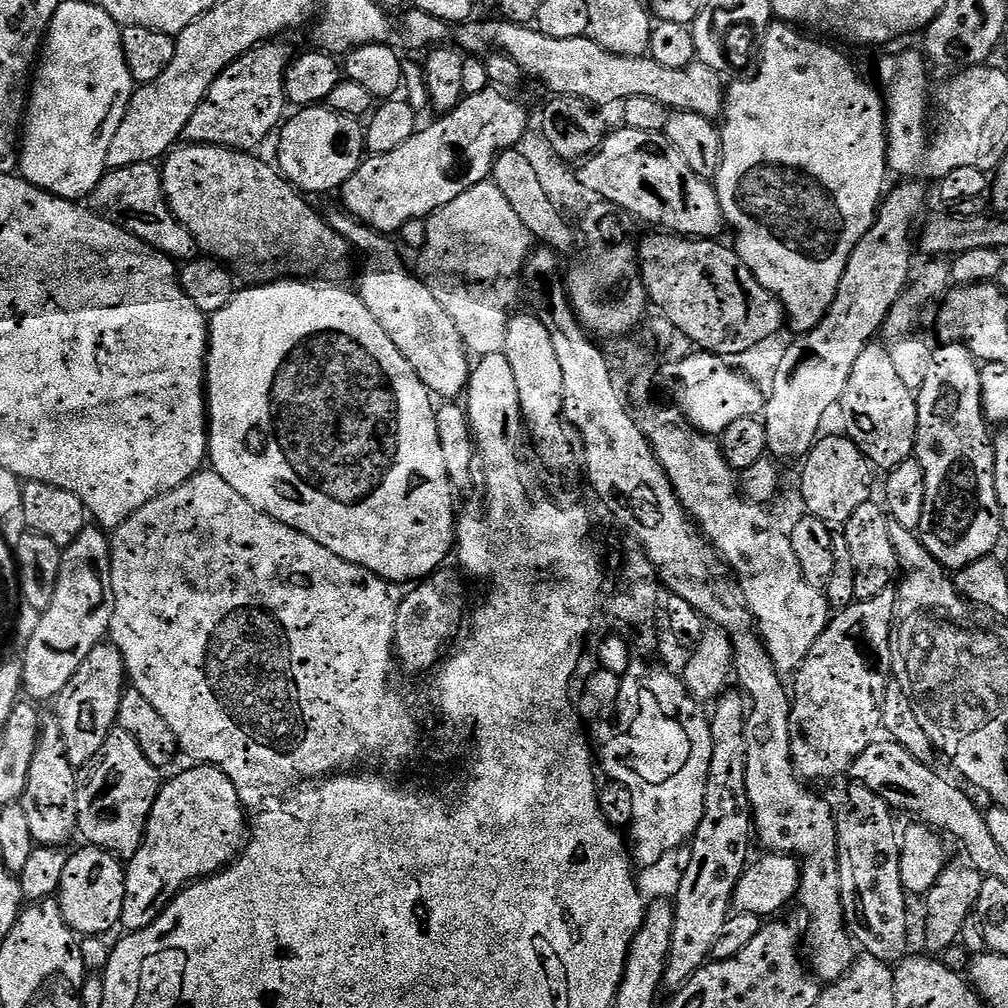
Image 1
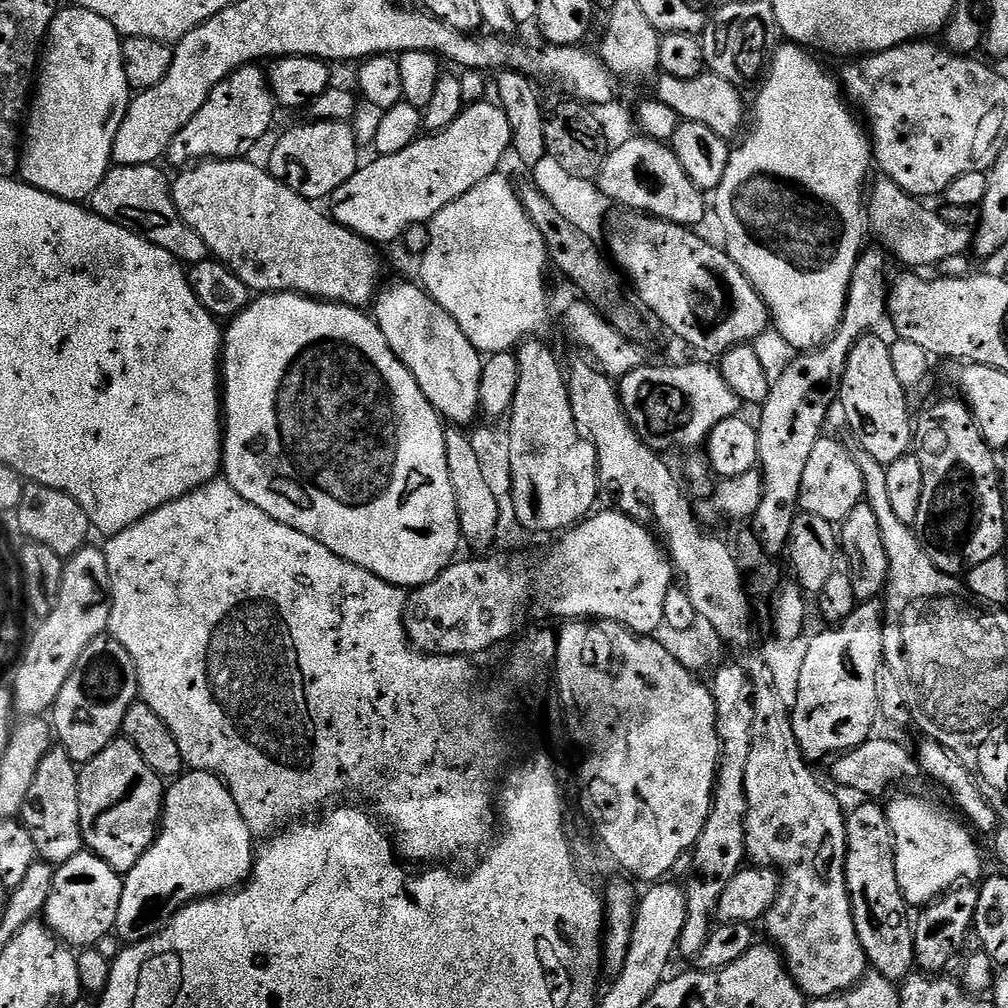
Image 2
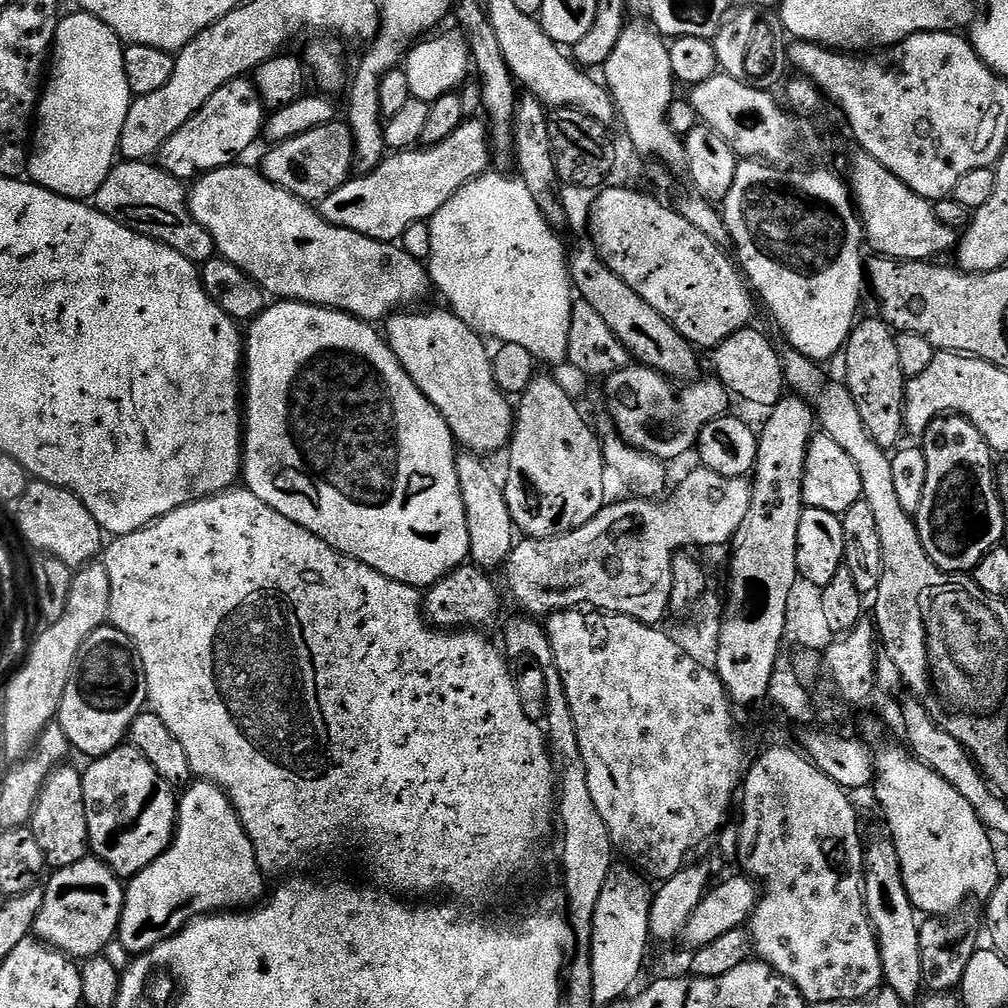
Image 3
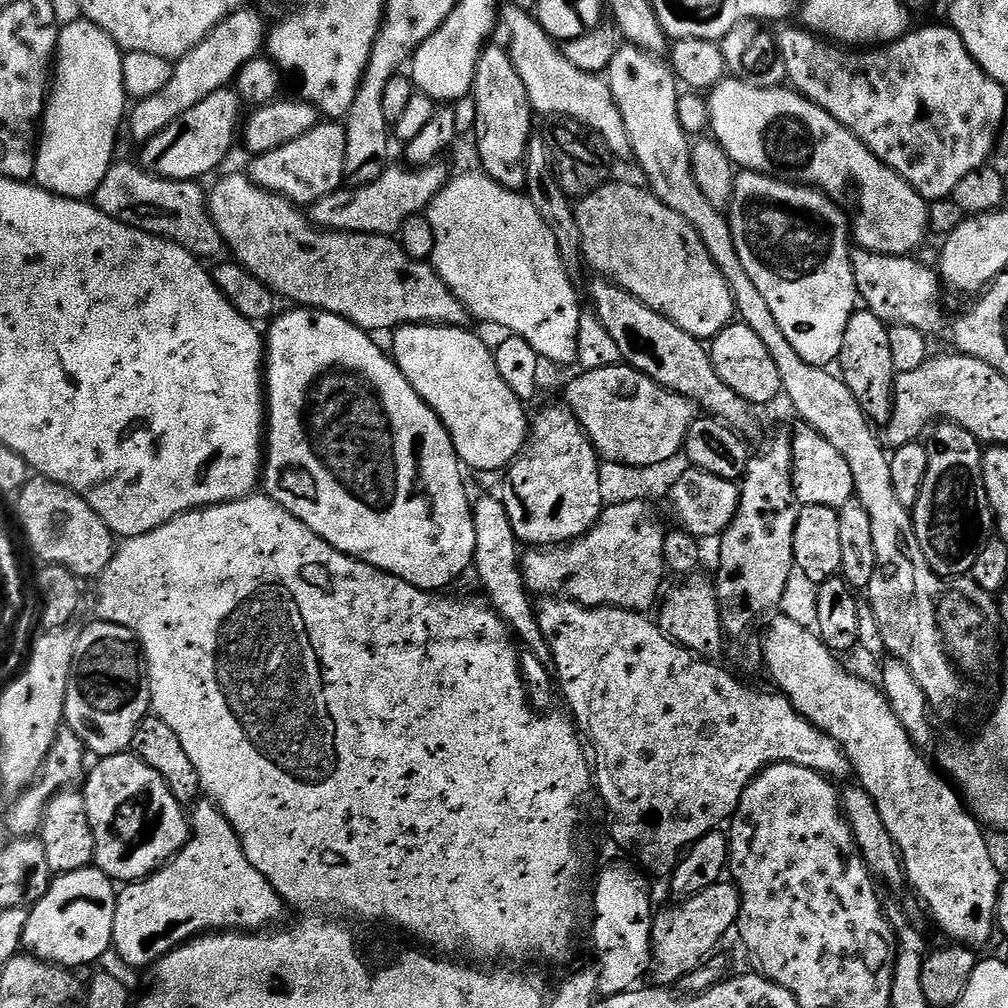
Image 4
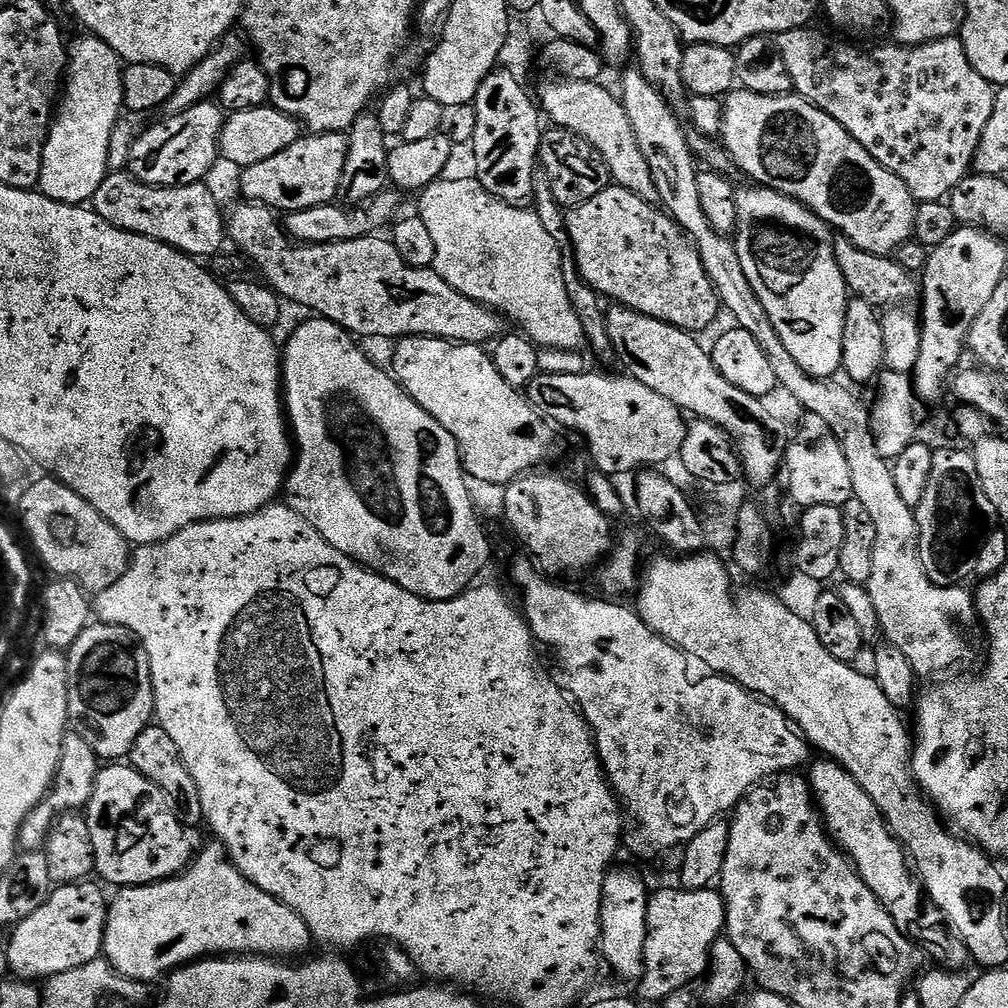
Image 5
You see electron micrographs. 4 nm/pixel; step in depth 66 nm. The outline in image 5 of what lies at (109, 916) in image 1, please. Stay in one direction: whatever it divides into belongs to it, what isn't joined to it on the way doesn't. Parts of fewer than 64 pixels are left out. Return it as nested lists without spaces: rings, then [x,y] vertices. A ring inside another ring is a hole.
[[[92,883],[53,887],[46,902],[42,902],[30,918],[15,925],[6,949],[8,970],[13,977],[21,981],[44,982],[66,970],[101,959],[110,900],[107,895],[104,897],[105,889],[99,883]]]

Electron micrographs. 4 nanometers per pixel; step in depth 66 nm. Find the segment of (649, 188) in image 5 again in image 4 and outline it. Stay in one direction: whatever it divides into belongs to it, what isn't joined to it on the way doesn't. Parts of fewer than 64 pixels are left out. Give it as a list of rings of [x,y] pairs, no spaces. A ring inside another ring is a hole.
[[[509,4],[503,5],[500,22],[508,30],[509,56],[526,86],[533,111],[537,115],[560,115],[556,117],[581,124],[593,135],[600,137],[601,143],[611,155],[616,154],[618,158],[629,157],[632,153],[629,134],[607,79],[594,72],[578,70],[578,66],[574,66],[574,62],[564,56],[561,45],[552,39],[529,11]]]

